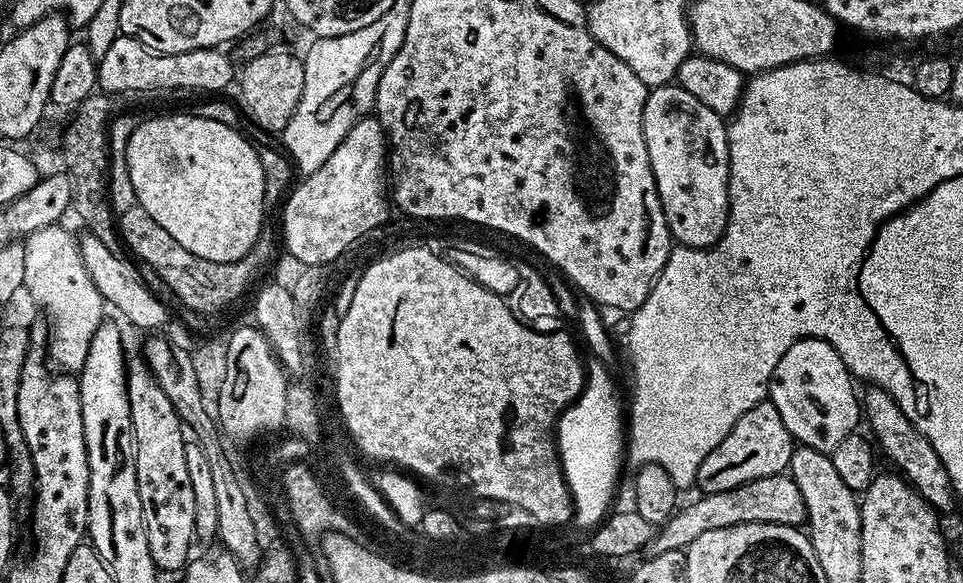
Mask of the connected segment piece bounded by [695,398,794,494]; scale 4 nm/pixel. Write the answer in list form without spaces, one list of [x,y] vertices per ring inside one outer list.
[[[766,398],[761,404],[746,410],[746,414],[734,422],[730,434],[726,434],[726,438],[706,454],[702,466],[698,466],[695,487],[704,494],[725,492],[751,480],[779,476],[787,469],[793,447],[794,441],[781,415]]]

